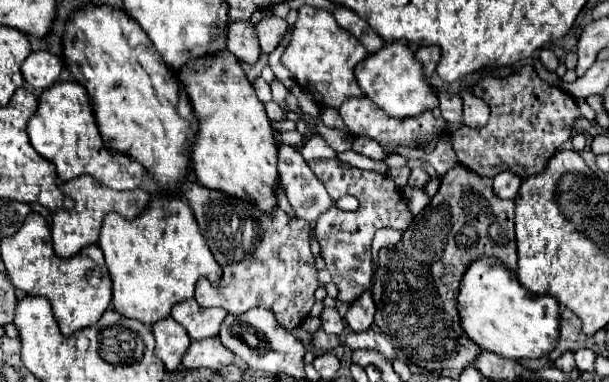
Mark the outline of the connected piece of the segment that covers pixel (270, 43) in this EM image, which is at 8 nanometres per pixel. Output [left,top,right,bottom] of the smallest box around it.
[255,16,287,54]

